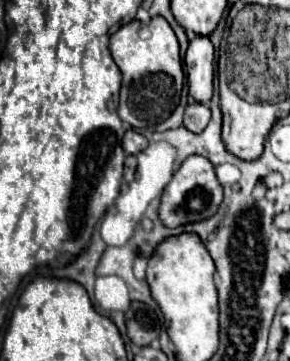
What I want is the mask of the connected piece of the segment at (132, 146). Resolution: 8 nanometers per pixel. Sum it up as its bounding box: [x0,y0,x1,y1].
[122,130,148,154]

